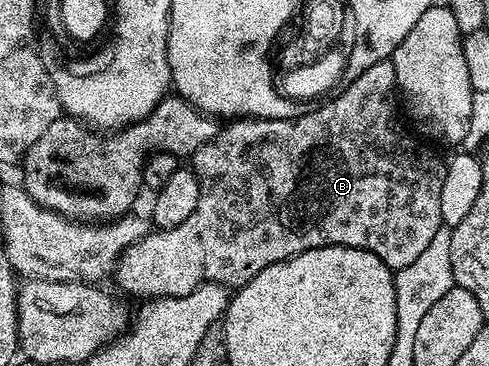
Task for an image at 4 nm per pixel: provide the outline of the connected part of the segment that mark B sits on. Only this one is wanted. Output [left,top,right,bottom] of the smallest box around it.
[117,59,445,299]

